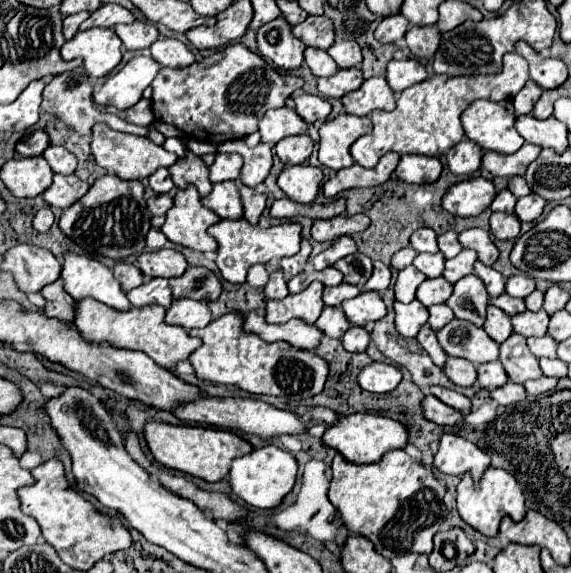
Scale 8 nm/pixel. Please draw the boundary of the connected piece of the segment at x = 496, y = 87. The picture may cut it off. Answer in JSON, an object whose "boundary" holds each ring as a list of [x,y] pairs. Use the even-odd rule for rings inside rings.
{"boundary":[[[506,53],[504,55],[504,69],[498,75],[480,75],[480,77],[448,77],[448,75],[432,75],[430,79],[416,83],[408,89],[404,89],[398,97],[398,105],[394,111],[372,111],[370,119],[372,119],[372,133],[360,137],[352,147],[352,159],[362,165],[362,167],[374,167],[378,163],[378,159],[388,153],[388,151],[396,151],[400,155],[406,153],[416,153],[416,155],[432,155],[432,157],[440,157],[446,149],[454,147],[456,143],[462,141],[464,137],[464,129],[460,125],[460,113],[476,99],[490,99],[490,101],[504,101],[504,99],[512,99],[522,87],[524,83],[530,79],[528,75],[528,63],[522,59],[522,55],[518,53]]]}

